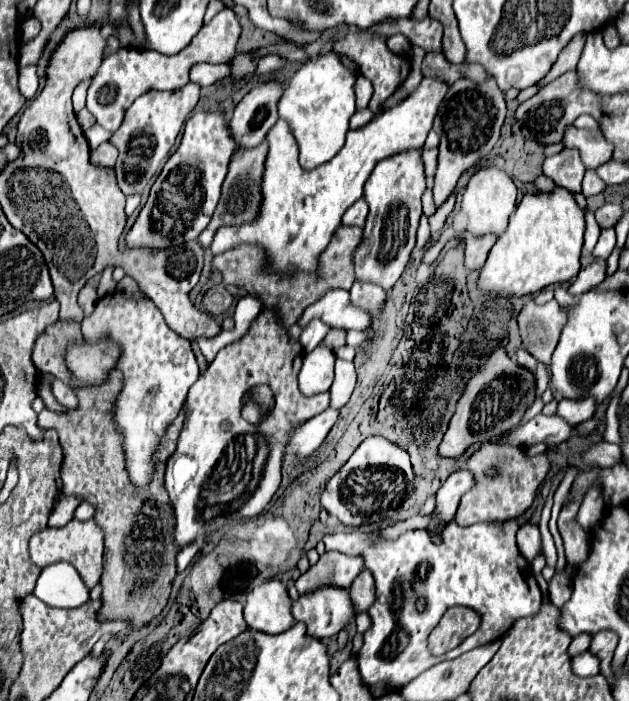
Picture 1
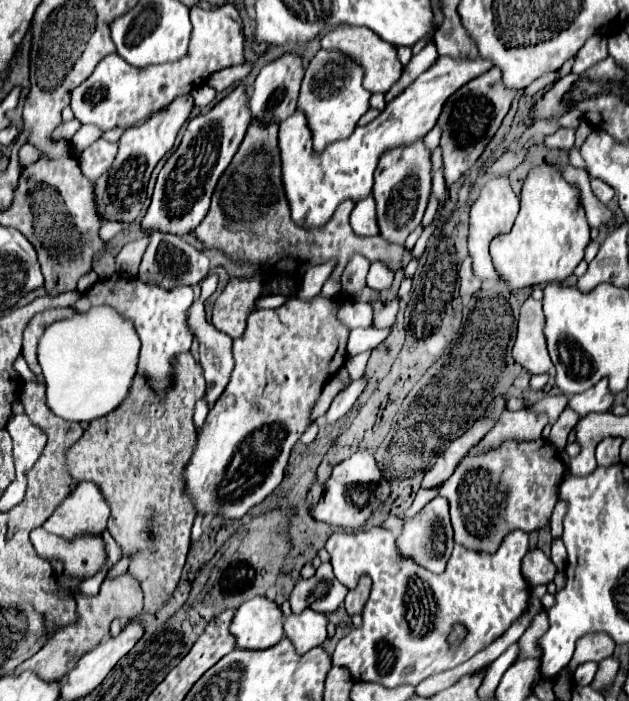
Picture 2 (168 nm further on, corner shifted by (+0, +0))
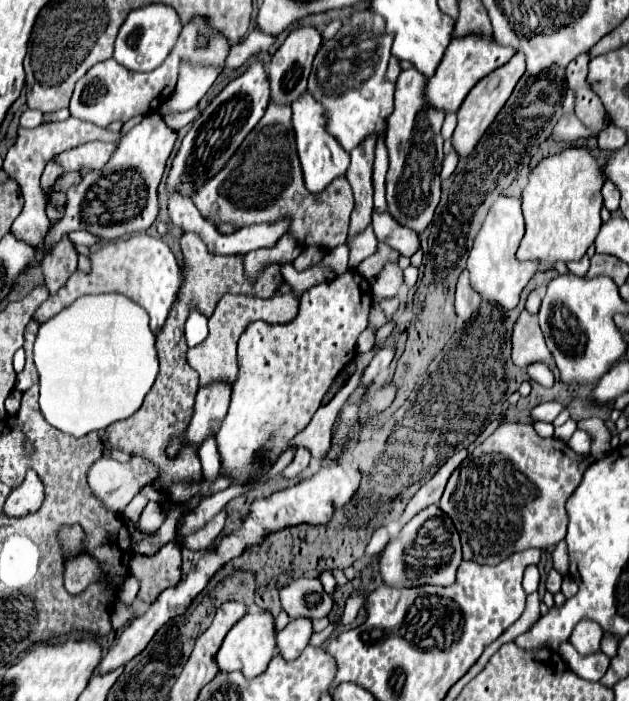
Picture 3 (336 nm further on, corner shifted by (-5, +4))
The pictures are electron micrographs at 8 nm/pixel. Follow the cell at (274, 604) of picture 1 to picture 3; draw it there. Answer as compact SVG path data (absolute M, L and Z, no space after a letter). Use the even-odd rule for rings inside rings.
M251 608L225 636L217 652L217 664L219 664L219 670L225 670L225 672L241 670L247 678L255 678L267 668L275 650L277 650L277 630L275 630L273 614L269 610Z

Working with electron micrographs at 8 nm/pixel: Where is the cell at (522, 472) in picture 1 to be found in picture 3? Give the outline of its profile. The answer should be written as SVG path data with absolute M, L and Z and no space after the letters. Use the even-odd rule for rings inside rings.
M505 422L501 424L483 444L475 446L469 454L469 460L461 464L449 478L439 508L453 520L461 544L463 544L463 558L473 560L479 564L495 566L503 562L513 552L525 548L549 548L565 538L567 532L567 512L565 500L573 488L581 482L585 468L593 462L591 456L575 454L565 442L557 438L541 438L533 424L521 422Z

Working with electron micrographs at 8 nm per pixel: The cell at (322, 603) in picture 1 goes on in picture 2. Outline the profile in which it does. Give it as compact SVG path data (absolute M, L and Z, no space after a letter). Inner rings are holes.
M310 608L302 614L290 614L284 622L284 634L292 640L296 652L304 654L326 640L326 614L312 612Z

